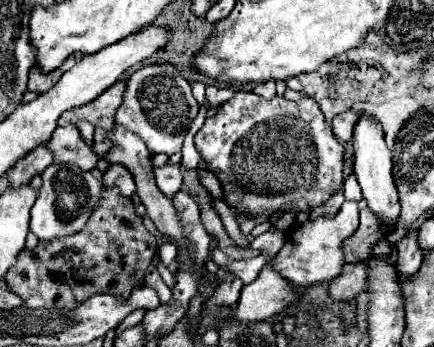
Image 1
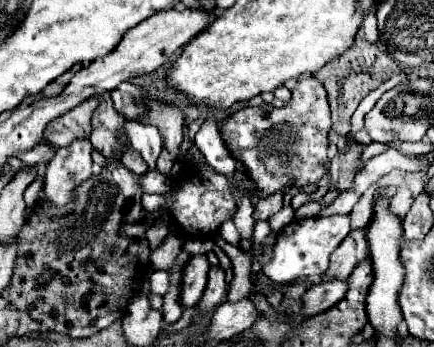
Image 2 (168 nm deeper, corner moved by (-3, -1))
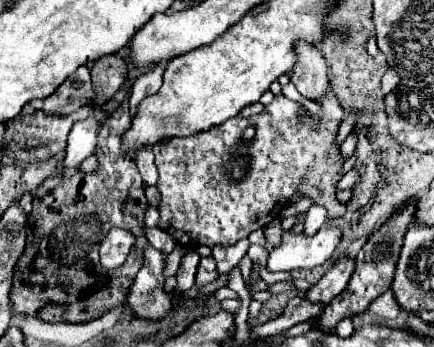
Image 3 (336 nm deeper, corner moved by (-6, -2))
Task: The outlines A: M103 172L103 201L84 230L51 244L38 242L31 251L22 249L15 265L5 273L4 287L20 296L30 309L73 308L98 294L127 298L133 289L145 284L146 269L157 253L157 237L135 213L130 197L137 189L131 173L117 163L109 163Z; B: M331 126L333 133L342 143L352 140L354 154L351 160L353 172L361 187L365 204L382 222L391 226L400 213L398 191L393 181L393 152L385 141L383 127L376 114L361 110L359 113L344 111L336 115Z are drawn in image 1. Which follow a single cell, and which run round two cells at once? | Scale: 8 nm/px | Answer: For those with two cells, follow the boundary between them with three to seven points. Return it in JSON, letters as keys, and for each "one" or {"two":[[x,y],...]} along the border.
{"A":{"two":[[103,188],[115,187],[123,196],[129,198]]},"B":{"two":[[359,113],[352,126],[352,140]]}}

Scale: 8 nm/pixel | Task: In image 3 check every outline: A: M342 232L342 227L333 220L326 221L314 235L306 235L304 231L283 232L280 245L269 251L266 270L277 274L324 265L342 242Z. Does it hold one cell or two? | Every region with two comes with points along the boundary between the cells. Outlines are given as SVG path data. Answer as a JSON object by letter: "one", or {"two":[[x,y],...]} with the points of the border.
{"A":"one"}

